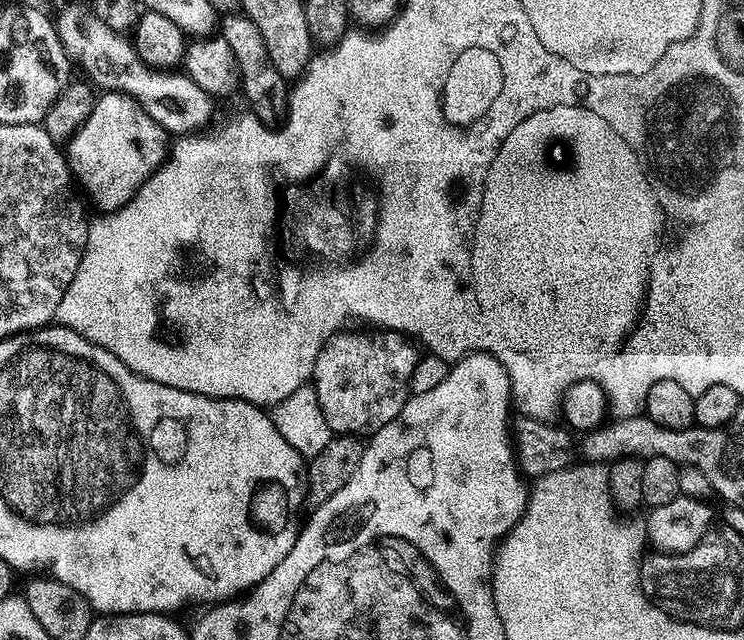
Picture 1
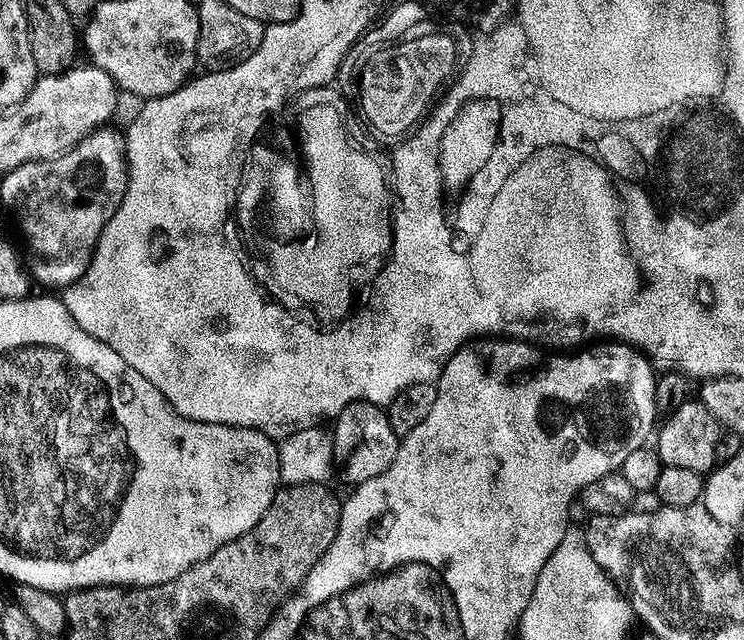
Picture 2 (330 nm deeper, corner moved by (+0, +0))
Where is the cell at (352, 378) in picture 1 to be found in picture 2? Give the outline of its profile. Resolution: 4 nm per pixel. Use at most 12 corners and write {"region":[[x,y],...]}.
{"region":[[356,400],[336,415],[332,463],[348,486],[382,474],[398,437],[387,411]]}

